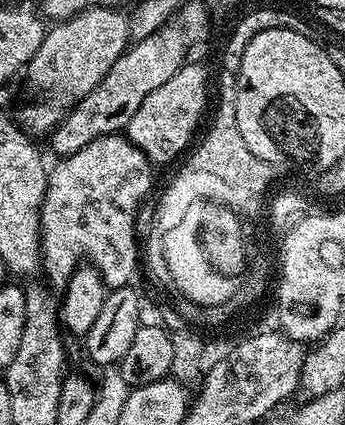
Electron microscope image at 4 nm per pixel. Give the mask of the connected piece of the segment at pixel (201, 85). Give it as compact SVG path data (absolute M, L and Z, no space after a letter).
M185 63L184 67L176 71L174 78L169 78L162 82L162 86L158 86L158 90L146 94L146 102L138 106L134 118L130 118L128 123L128 139L144 151L153 165L170 163L188 143L193 143L192 135L208 104L208 72L202 65L192 63Z

